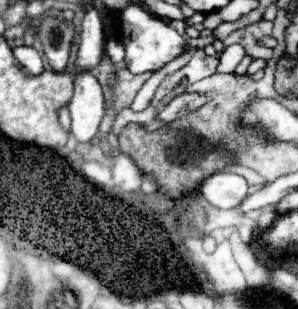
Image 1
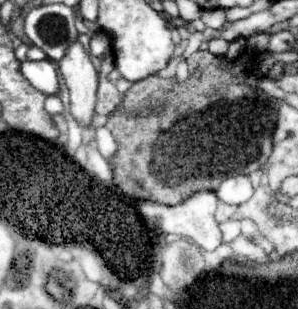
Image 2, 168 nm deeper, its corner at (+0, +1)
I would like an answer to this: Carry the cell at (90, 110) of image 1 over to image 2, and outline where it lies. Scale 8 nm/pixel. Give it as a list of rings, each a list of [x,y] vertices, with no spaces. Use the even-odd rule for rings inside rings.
[[[77,41],[67,49],[59,67],[71,95],[71,115],[81,127],[89,127],[95,117],[99,73]]]

